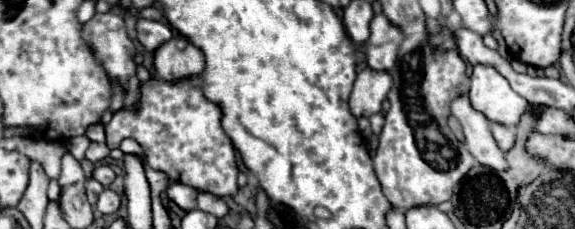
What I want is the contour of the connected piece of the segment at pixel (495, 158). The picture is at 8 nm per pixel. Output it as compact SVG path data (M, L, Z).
M460 94L450 102L452 116L458 118L464 136L466 136L466 148L476 158L476 162L490 166L494 170L506 170L508 164L504 160L504 152L496 146L496 140L490 132L490 122L482 112L472 108L468 94Z

